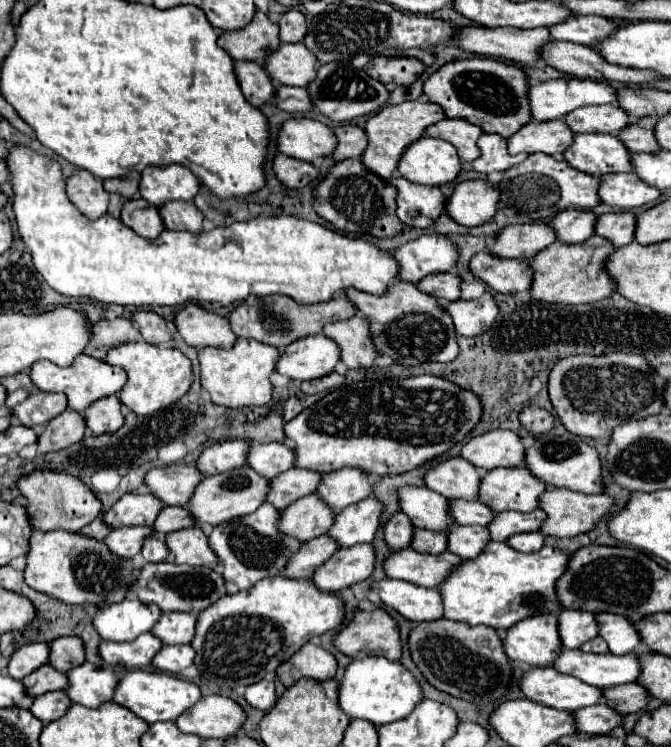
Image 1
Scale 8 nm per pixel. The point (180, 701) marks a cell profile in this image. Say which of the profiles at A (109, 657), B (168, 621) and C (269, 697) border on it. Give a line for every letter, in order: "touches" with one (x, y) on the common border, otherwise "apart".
A: touches (140, 669)
B: apart
C: apart

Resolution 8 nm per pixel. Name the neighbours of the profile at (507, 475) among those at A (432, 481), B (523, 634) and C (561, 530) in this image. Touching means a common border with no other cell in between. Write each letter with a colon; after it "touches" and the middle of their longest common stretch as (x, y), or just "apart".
A: touches (478, 487)
B: apart
C: touches (539, 497)

